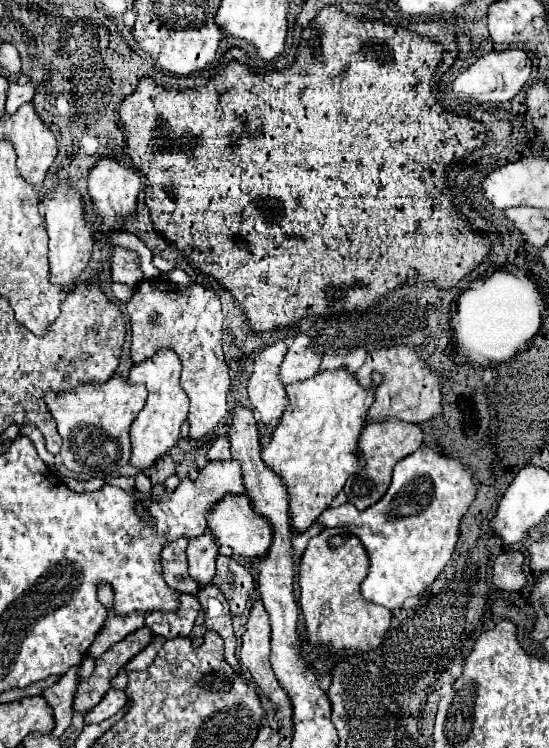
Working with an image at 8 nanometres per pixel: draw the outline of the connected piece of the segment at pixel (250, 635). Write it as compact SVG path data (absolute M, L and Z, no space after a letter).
M256 600L250 608L250 618L244 626L242 650L240 650L242 666L252 674L258 688L268 696L270 702L278 704L278 700L286 698L286 692L280 688L272 664L270 664L270 622L268 612L262 602Z

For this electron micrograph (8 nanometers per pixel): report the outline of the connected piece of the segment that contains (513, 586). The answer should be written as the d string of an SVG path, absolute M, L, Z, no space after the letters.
M504 552L494 560L492 582L500 590L520 590L526 584L526 576L522 572L524 556L522 552Z

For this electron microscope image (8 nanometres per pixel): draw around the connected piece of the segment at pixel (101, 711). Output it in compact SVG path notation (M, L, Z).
M108 690L106 696L100 700L100 704L84 714L84 724L98 724L102 720L108 720L124 706L126 706L124 690Z

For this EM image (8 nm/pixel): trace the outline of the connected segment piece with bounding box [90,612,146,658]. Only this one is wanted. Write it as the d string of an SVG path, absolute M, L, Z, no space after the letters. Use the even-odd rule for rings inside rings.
M110 612L110 616L104 622L102 632L96 636L94 644L90 646L90 656L98 658L112 644L116 644L118 640L122 640L124 636L128 636L136 628L142 628L144 626L144 618L146 618L144 612L134 612L134 614L128 614L128 616L120 616L120 614Z

